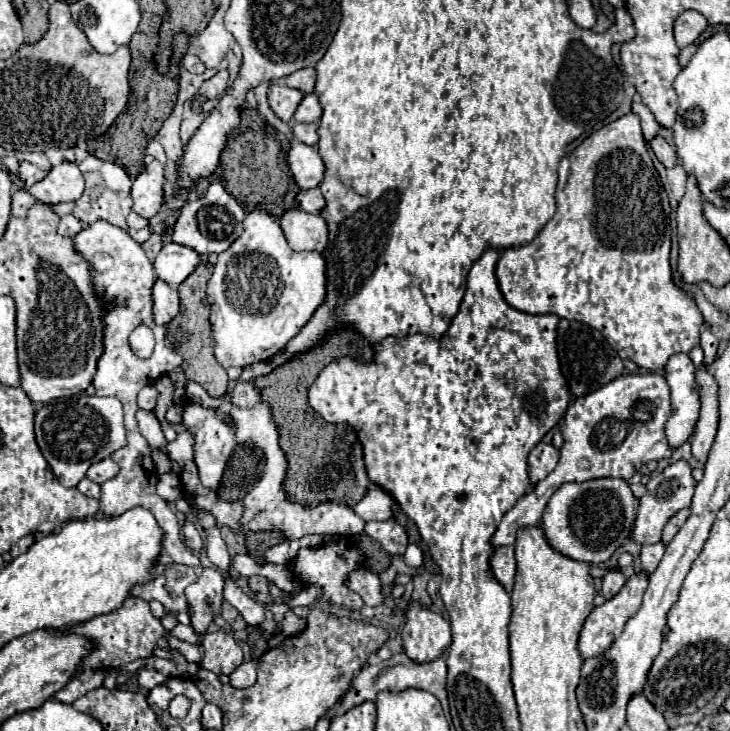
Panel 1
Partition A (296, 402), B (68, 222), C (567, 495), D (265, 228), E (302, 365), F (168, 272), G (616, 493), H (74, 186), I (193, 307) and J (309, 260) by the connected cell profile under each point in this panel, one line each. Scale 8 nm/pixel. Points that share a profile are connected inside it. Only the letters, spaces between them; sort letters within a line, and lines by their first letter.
A E
B
C G
D J
F
H
I

